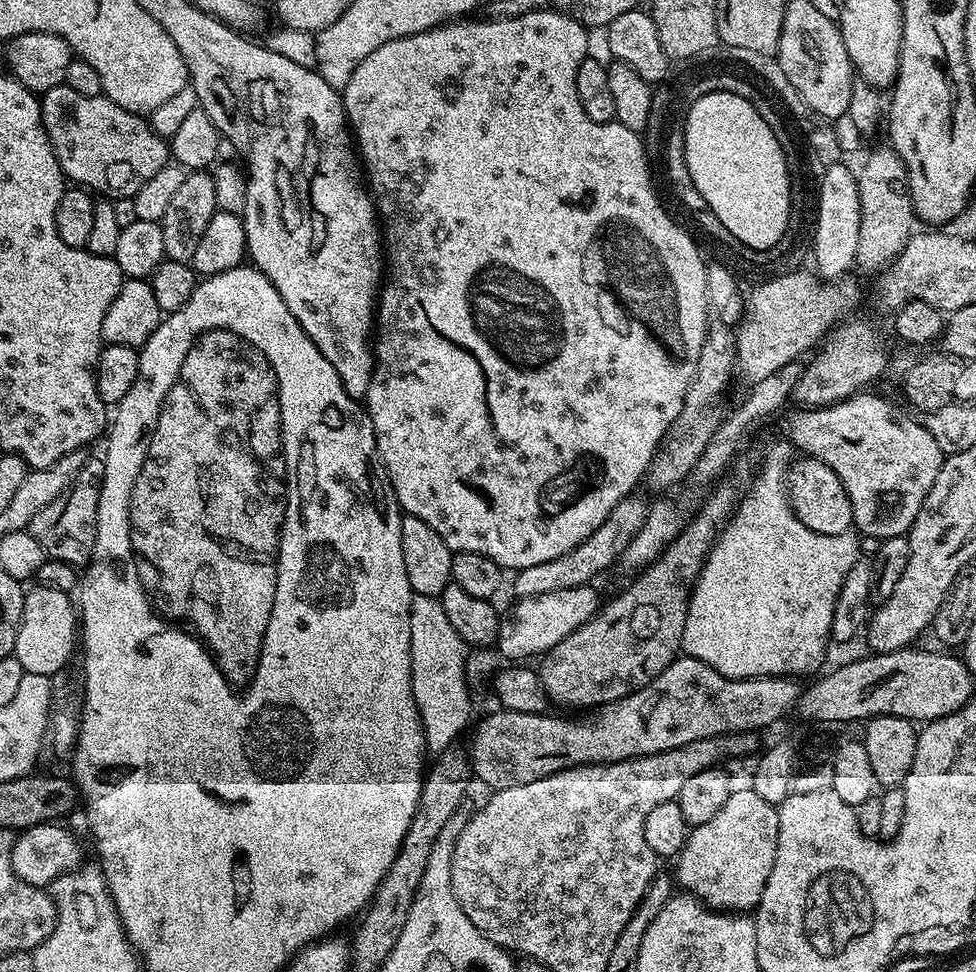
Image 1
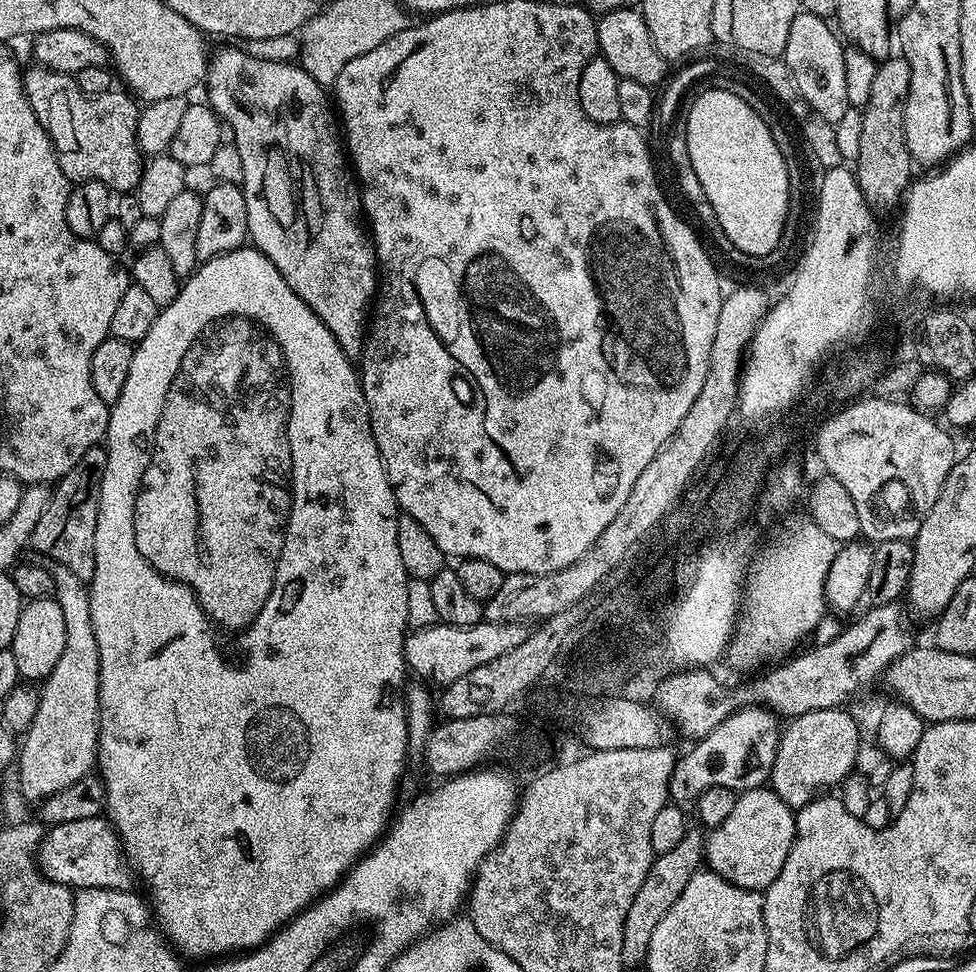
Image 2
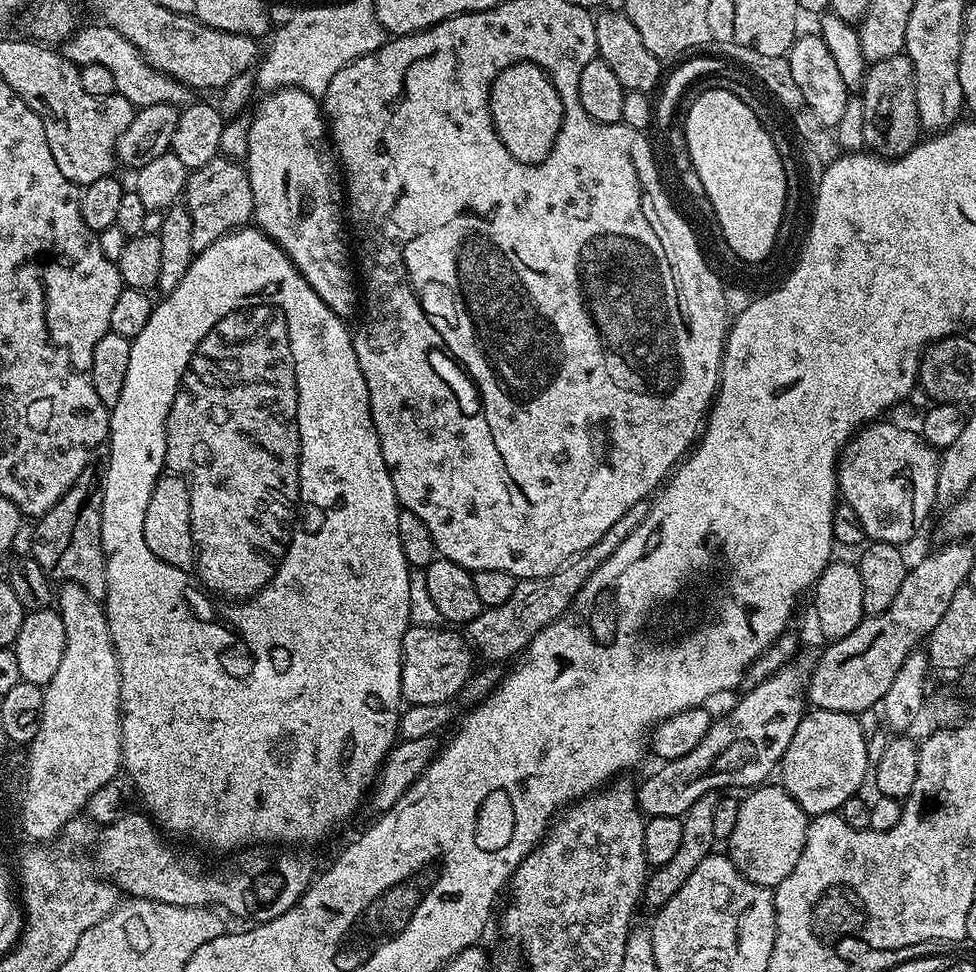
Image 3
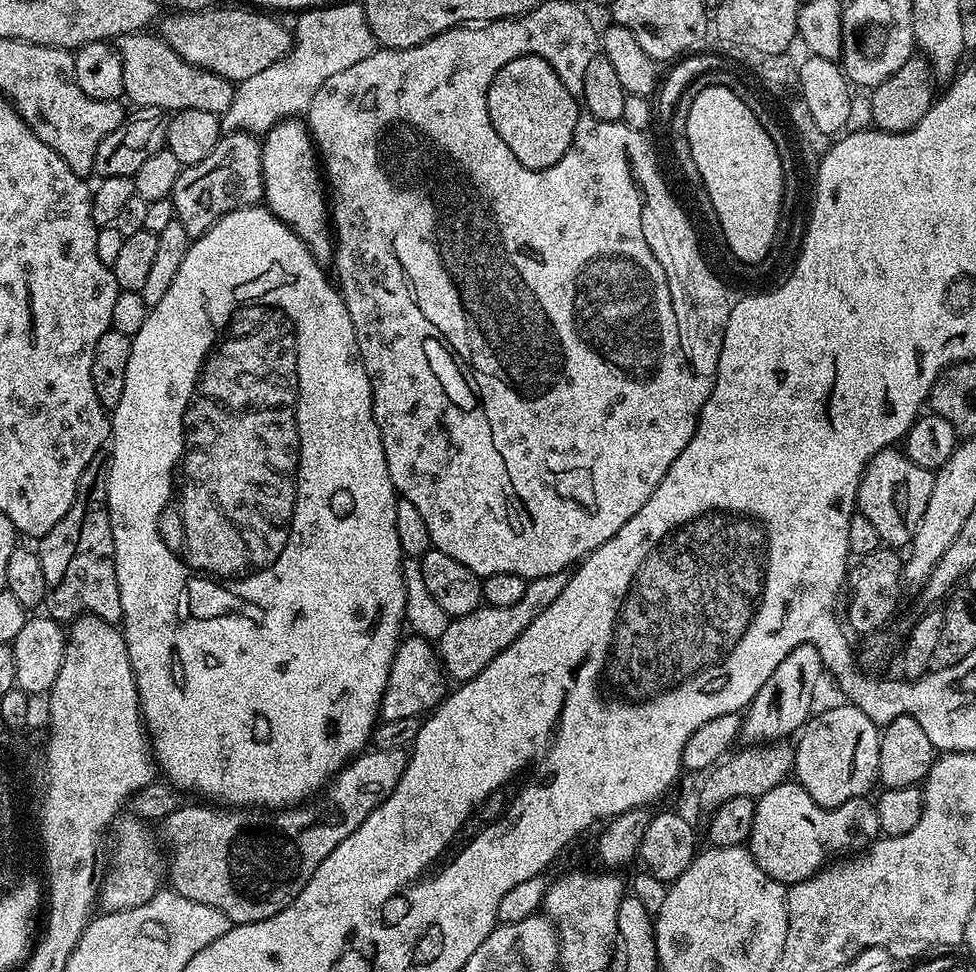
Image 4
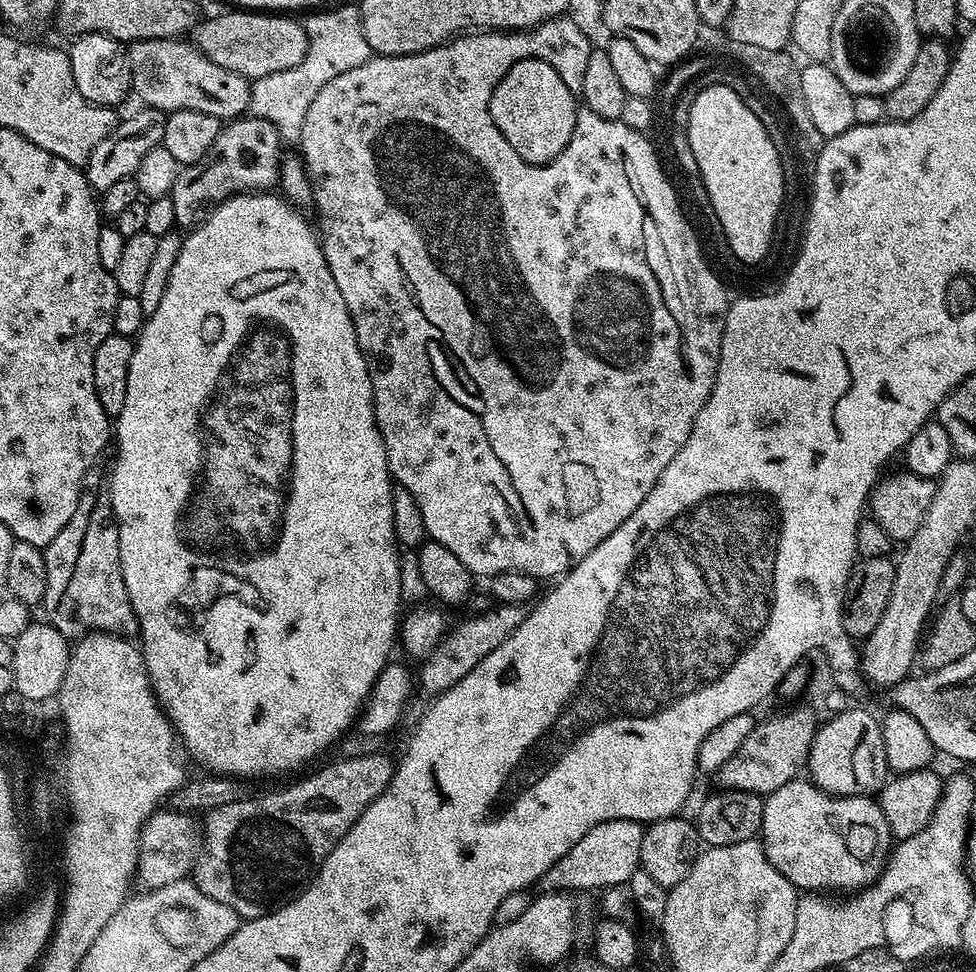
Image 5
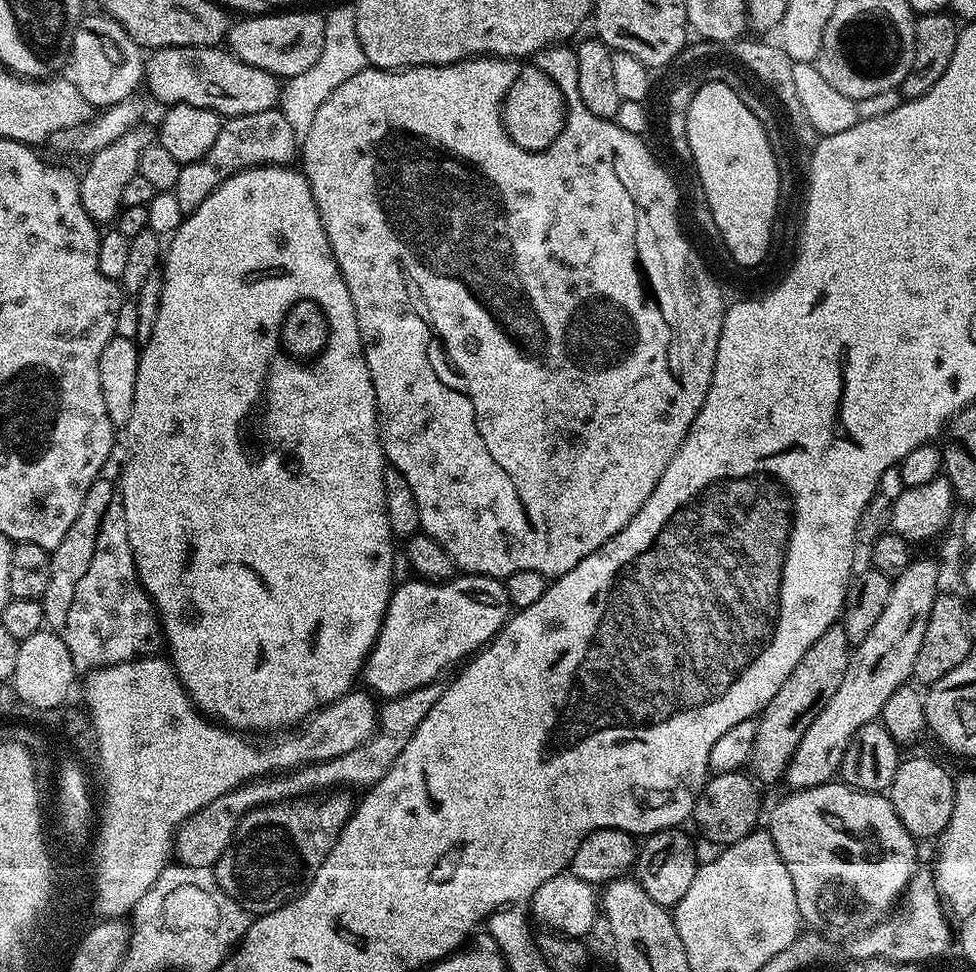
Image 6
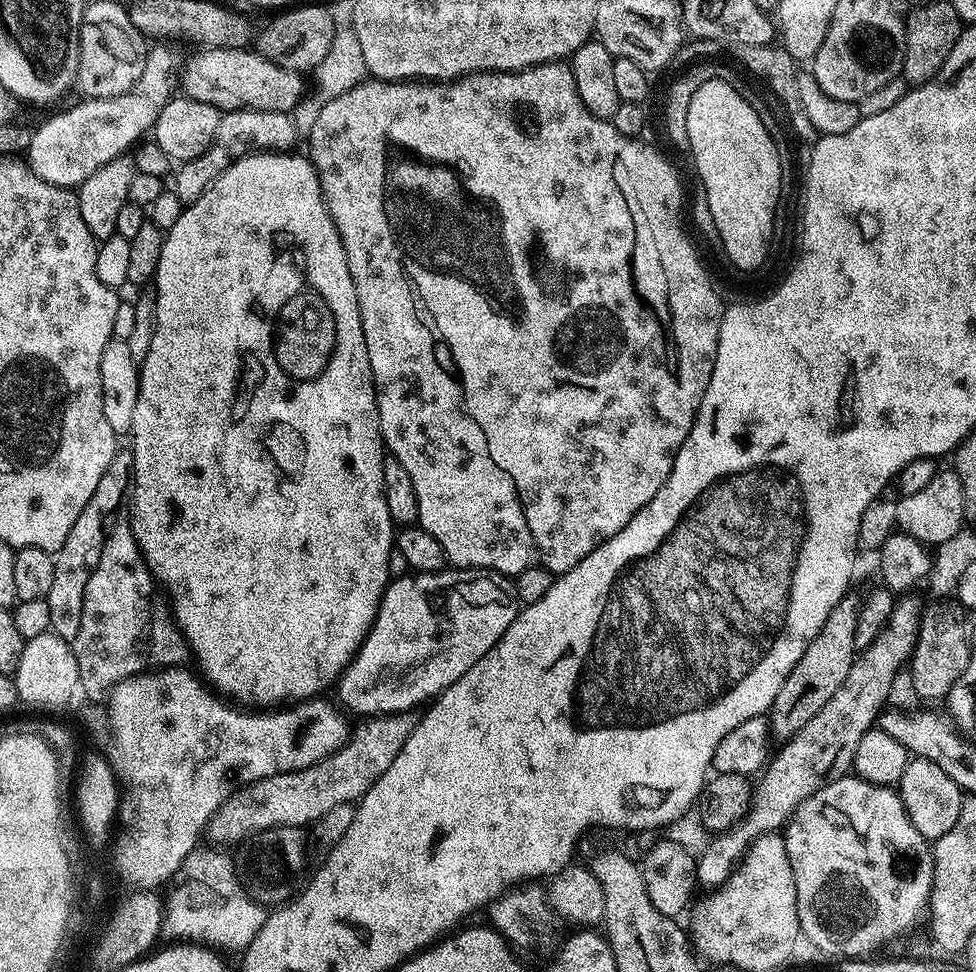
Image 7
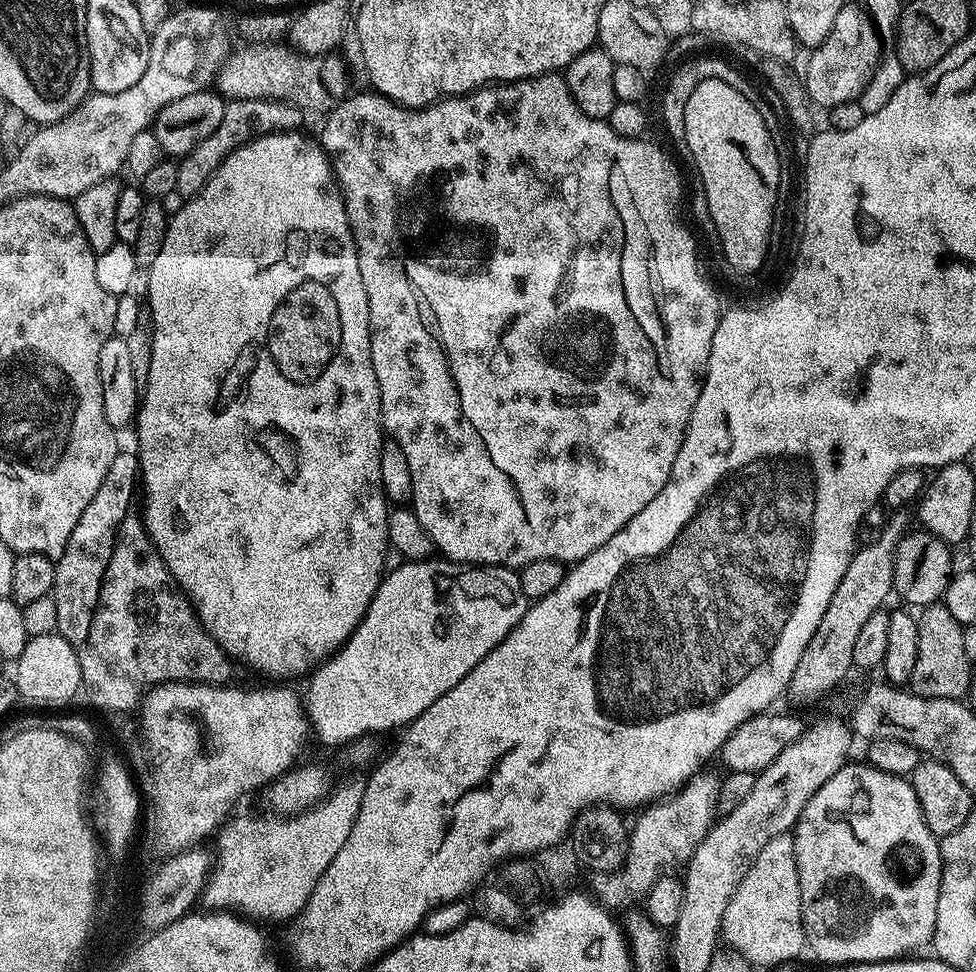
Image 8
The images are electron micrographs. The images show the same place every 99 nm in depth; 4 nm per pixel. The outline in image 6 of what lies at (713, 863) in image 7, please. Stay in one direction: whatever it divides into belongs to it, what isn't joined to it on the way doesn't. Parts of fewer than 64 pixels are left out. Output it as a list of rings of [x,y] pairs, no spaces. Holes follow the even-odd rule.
[[[916,558],[906,566],[906,570],[900,576],[892,580],[892,593],[886,602],[886,610],[882,610],[878,622],[874,622],[874,630],[870,630],[870,634],[866,634],[863,642],[851,649],[846,675],[842,677],[842,686],[838,686],[834,698],[826,702],[818,718],[810,722],[810,730],[802,734],[802,742],[798,742],[798,750],[794,750],[790,758],[788,769],[782,777],[783,783],[789,784],[787,786],[789,789],[813,788],[829,783],[839,773],[840,763],[846,754],[846,746],[850,746],[857,730],[879,721],[882,706],[886,706],[886,698],[890,698],[890,694],[894,694],[894,690],[898,690],[903,684],[909,683],[914,670],[914,658],[918,658],[922,637],[926,635],[926,622],[930,622],[930,606],[934,606],[934,598],[939,593],[938,570],[939,566],[935,559]]]

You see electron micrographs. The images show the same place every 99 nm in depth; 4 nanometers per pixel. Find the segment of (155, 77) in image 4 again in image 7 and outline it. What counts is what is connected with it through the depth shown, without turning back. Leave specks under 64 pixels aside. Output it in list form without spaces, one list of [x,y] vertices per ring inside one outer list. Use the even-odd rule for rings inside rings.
[[[204,48],[202,54],[196,62],[194,98],[198,102],[206,102],[210,106],[219,108],[221,113],[233,112],[239,108],[291,113],[292,109],[306,96],[305,77],[301,73],[278,66],[270,58],[262,55],[259,50],[252,48]]]

